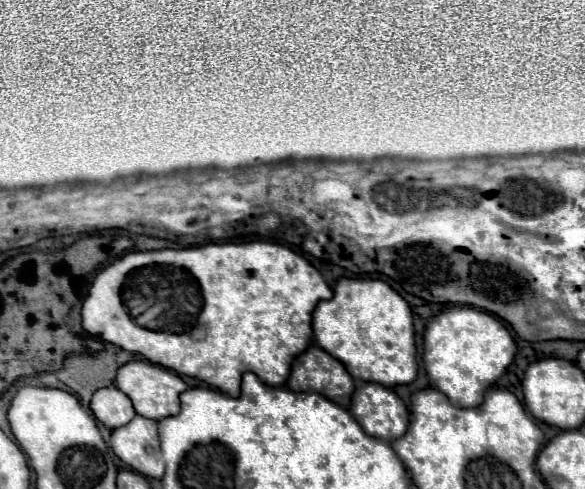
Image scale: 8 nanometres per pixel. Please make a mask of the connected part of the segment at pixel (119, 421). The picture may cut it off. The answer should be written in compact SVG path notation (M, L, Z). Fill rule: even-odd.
M114 385L98 389L90 401L90 409L108 429L122 427L136 415L130 397Z

